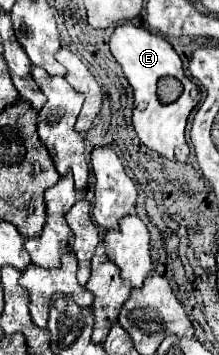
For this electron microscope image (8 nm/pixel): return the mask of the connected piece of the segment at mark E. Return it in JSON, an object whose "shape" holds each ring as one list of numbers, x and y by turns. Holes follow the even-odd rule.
{"shape":[[123,24,117,26,111,36,111,54,121,64,125,78,129,80,133,94,135,94,135,110,133,110,133,126,139,136,139,140,165,156,173,162,185,162,189,156,189,146,185,142,185,124,191,114,191,110,201,102,201,90,199,86,185,74,183,62,175,48,161,36,155,36,139,26],[161,76,175,76,183,84,183,94,173,104,161,104,157,98,157,82]]}

